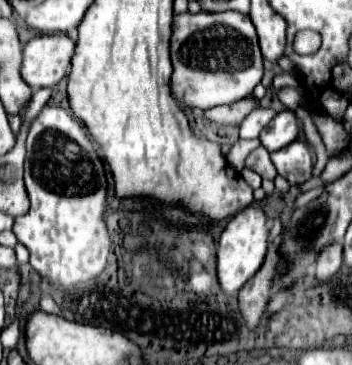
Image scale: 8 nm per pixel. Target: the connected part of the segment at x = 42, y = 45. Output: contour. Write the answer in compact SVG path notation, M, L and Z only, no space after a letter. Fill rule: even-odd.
M64 33L38 35L24 47L22 77L32 91L42 87L54 87L70 73L70 59L76 41Z

